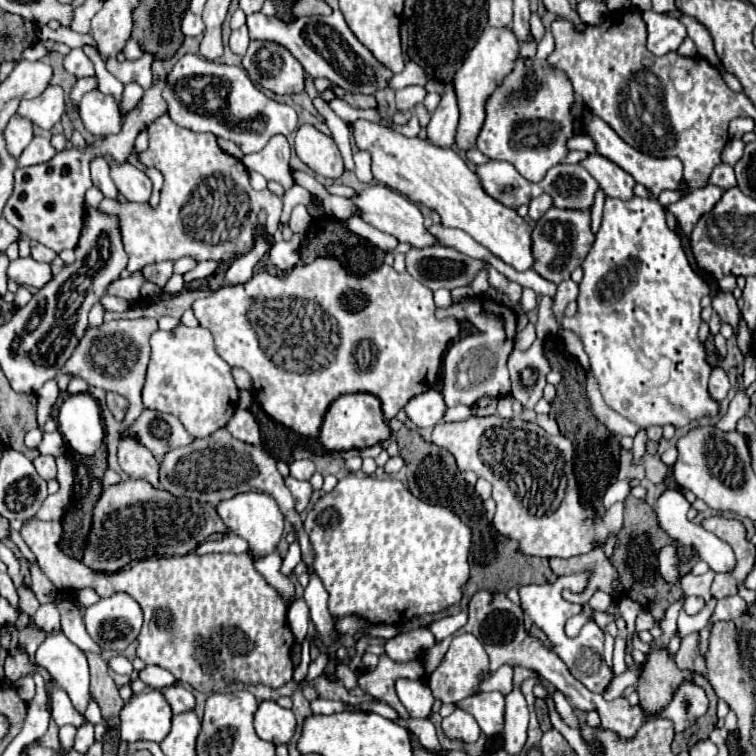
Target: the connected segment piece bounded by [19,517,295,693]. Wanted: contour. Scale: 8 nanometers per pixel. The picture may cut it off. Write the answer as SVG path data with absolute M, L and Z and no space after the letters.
M37 517L23 521L21 537L33 551L39 567L51 579L57 589L95 589L99 597L111 597L113 593L127 593L131 595L143 609L145 621L143 629L137 637L137 657L145 663L155 663L173 677L183 683L191 685L201 693L217 693L227 689L233 683L245 685L267 685L267 687L281 687L293 679L293 661L291 661L291 647L295 643L293 631L287 623L287 601L285 597L269 585L257 571L251 567L251 557L247 553L209 553L209 555L183 556L153 556L139 560L139 563L121 569L117 573L95 573L91 577L91 569L81 561L67 557L61 549L63 529L61 523L45 523Z

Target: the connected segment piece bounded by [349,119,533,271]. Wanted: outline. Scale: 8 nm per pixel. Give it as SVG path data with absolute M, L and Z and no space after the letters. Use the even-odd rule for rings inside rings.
M357 119L355 123L349 123L349 127L357 147L371 153L371 171L375 181L405 195L413 203L421 203L437 211L445 227L463 229L517 271L531 269L531 225L527 225L513 209L487 195L481 187L481 179L453 149L433 147L429 141L419 137L405 137L391 129L387 119L377 123Z

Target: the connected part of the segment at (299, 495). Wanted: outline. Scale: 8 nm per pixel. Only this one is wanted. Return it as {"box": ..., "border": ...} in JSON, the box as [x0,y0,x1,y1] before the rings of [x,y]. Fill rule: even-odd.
{"box":[285,475,313,513],"border":[[[287,475],[285,485],[289,487],[289,491],[291,491],[293,499],[295,499],[295,511],[301,513],[309,505],[309,497],[311,497],[311,491],[313,491],[309,481],[299,481],[299,479]]]}

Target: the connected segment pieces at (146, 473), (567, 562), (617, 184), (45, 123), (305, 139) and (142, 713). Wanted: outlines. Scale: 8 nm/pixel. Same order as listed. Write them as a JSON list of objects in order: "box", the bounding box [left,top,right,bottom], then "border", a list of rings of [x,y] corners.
[{"box":[119,437,159,487],"border":[[[135,437],[119,439],[119,465],[129,477],[145,479],[153,487],[159,485],[159,461]]]},{"box":[549,549,623,605],"border":[[[593,549],[589,553],[583,553],[583,555],[577,555],[577,557],[569,557],[569,559],[553,557],[553,559],[549,559],[549,563],[551,563],[551,569],[553,569],[555,575],[559,575],[559,573],[583,573],[583,571],[591,573],[583,593],[567,593],[565,595],[565,599],[569,599],[571,603],[585,605],[591,599],[595,589],[603,589],[609,595],[617,595],[617,593],[623,595],[623,587],[621,585],[617,589],[611,585],[613,577],[617,577],[617,571],[605,559],[603,549]]]},{"box":[581,153,635,199],"border":[[[589,153],[581,161],[581,165],[595,177],[595,181],[601,185],[605,195],[617,197],[617,199],[633,197],[635,179],[629,173],[625,173],[621,167],[617,167],[615,163],[609,163],[609,159],[605,159],[603,155]]]},{"box":[17,85,65,129],"border":[[[49,85],[39,97],[23,99],[17,113],[43,129],[51,129],[65,113],[65,93],[59,85]]]},{"box":[295,125,343,179],"border":[[[311,125],[297,129],[295,153],[317,175],[327,179],[339,179],[343,175],[343,159],[335,141]]]},{"box":[119,689,171,743],"border":[[[151,689],[133,695],[119,711],[119,739],[161,743],[171,731],[171,715],[171,707],[161,691]]]}]

